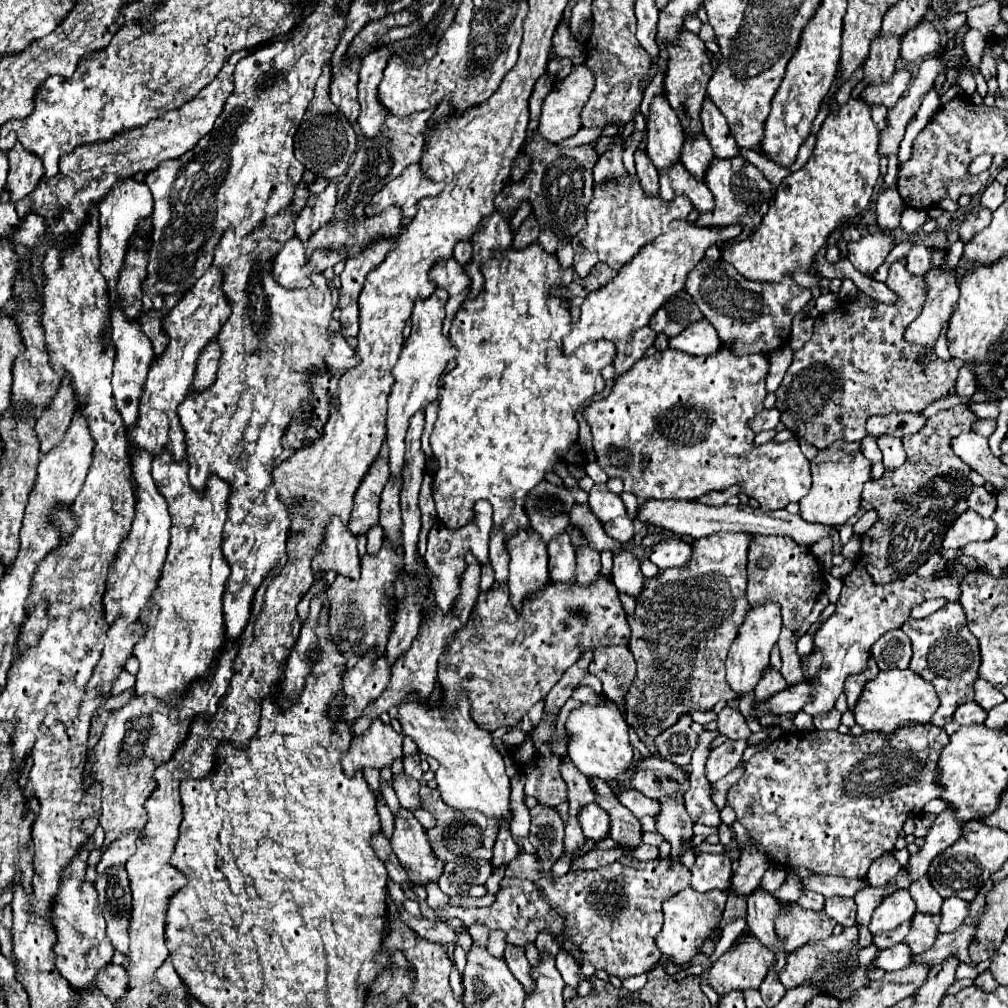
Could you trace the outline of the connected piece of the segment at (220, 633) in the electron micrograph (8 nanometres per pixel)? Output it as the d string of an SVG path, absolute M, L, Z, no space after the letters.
M171 454L157 456L153 460L151 474L161 496L165 496L169 504L171 544L169 544L165 566L161 570L161 578L151 594L151 606L143 612L143 616L139 616L139 620L145 622L147 632L137 642L133 652L141 664L135 690L137 694L149 692L159 696L161 700L169 700L171 696L183 694L183 690L191 686L191 680L211 674L215 658L219 656L219 650L225 644L221 598L225 592L229 568L227 568L227 560L223 560L223 554L221 554L221 540L223 540L221 534L223 534L223 524L227 520L227 496L231 494L231 486L227 486L217 476L211 476L211 480L207 480L205 492L195 492L193 488L189 488L187 460L177 462Z

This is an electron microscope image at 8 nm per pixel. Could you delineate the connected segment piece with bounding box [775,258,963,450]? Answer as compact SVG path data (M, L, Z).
M899 258L889 266L889 276L885 280L887 288L897 294L897 302L879 304L869 296L859 292L853 300L845 300L831 312L821 314L815 320L811 340L795 352L793 364L789 366L781 386L777 388L777 408L781 410L781 422L787 430L795 434L795 438L803 438L813 444L817 450L823 450L831 444L833 432L829 424L835 426L835 440L859 442L863 440L865 422L875 414L891 414L891 412L921 412L925 406L945 396L949 388L957 382L957 372L963 366L961 360L941 360L927 346L917 346L905 340L903 332L909 322L913 322L925 300L925 282L921 276L911 274L907 270L907 260Z

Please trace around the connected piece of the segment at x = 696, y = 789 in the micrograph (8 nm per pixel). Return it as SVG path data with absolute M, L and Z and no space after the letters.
M705 730L699 736L699 746L693 752L691 758L691 776L689 776L689 788L683 794L683 804L687 806L687 814L693 822L705 824L705 826L719 826L719 810L711 802L711 784L703 776L703 764L709 756L709 744L717 738L717 732Z

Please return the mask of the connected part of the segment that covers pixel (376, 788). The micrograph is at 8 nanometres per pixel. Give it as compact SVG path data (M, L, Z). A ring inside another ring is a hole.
M365 768L362 770L363 775L375 796L382 794L379 784L380 772L374 768Z

